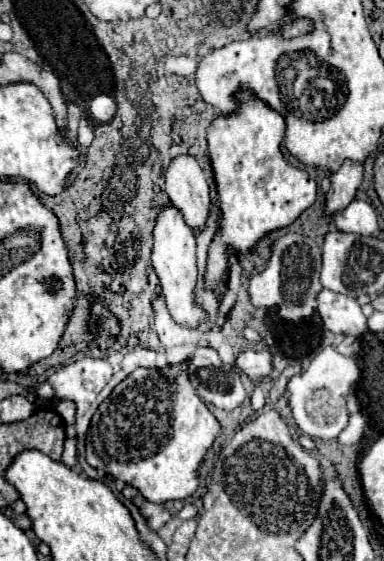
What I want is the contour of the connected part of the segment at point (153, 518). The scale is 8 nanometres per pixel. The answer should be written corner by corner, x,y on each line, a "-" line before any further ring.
126,485
126,487
124,487
124,491
122,491
122,495
124,495
126,499
130,499
130,501
140,509
142,517
146,519
148,527
150,527
154,533
158,533
158,531
160,531
160,527
170,519
170,513
166,511
166,507
164,507
164,505
146,501
146,499
140,495
140,491
138,491
138,489
134,489
134,487

